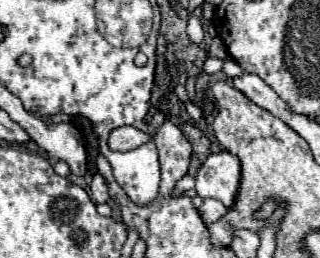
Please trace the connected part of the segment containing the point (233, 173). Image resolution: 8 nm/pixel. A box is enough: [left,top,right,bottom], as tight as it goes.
[196,150,240,208]

